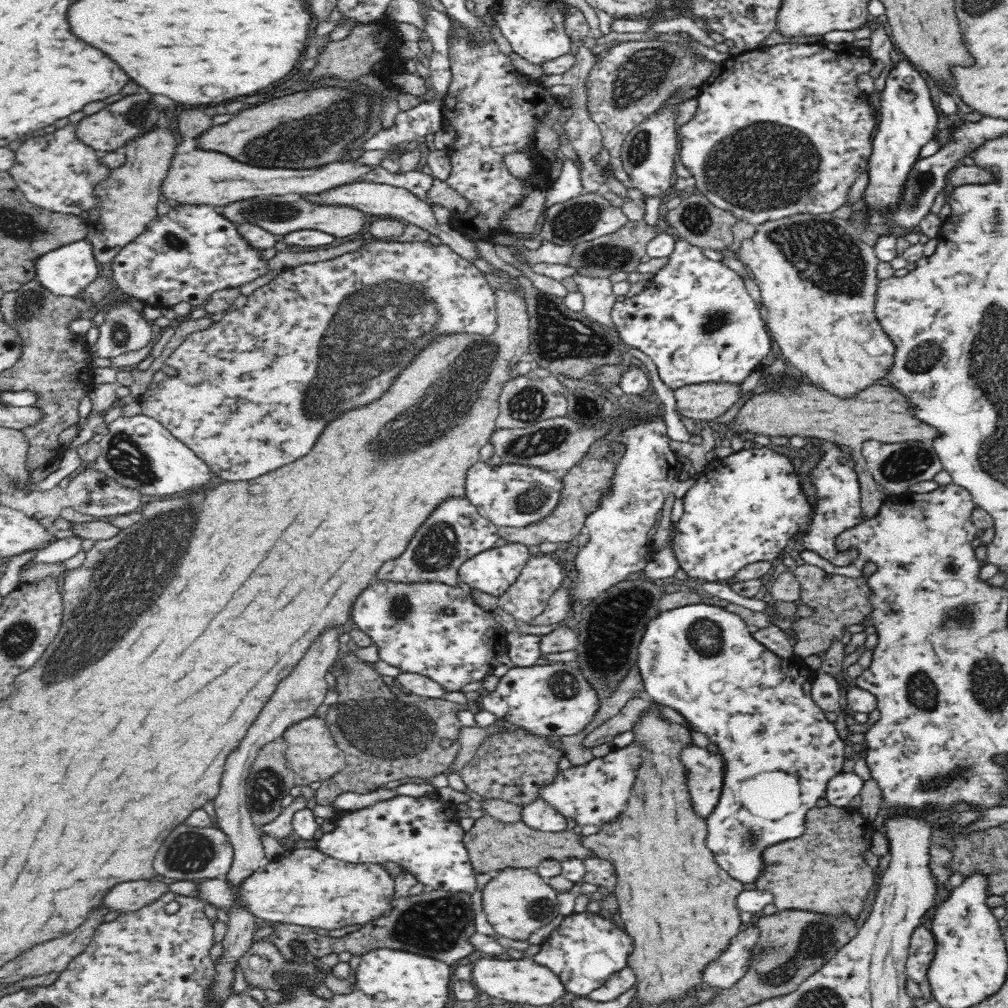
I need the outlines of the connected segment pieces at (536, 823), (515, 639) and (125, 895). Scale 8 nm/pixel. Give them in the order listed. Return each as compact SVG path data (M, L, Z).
M538 798L522 805L521 822L528 828L546 833L567 831L568 820L550 804Z
M512 630L507 634L509 642L509 658L516 667L532 666L543 656L540 641L544 635L524 634L518 630Z
M153 879L124 882L120 886L114 886L114 890L110 890L110 894L103 898L102 906L107 906L112 911L119 911L120 914L132 912L166 894L170 890L168 885Z

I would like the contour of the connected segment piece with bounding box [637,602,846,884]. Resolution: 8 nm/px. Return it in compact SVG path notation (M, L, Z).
M702 602L690 603L686 606L662 611L656 618L647 622L642 640L638 645L637 665L642 673L646 696L652 698L654 702L670 706L670 708L682 714L684 719L688 721L692 732L706 734L710 742L716 745L720 753L724 755L724 759L726 759L725 783L716 810L713 810L710 818L706 820L708 822L706 846L712 850L714 860L720 864L720 868L724 868L732 878L742 882L742 884L755 883L761 877L761 874L765 873L765 863L763 862L765 850L769 846L784 841L796 840L806 832L807 812L816 806L817 800L825 796L828 781L842 772L842 766L845 763L845 742L840 739L835 724L827 720L825 712L811 698L811 684L815 675L806 666L803 657L794 654L790 659L782 658L766 650L762 643L754 640L747 624L737 614L726 610L725 607L708 605Z

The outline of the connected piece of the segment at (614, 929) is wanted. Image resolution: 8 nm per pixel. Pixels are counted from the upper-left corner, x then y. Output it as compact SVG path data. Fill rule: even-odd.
M584 911L564 916L532 959L540 965L550 967L562 979L568 992L584 997L600 988L614 973L623 970L633 950L633 937L618 928L614 921L602 918L598 913Z

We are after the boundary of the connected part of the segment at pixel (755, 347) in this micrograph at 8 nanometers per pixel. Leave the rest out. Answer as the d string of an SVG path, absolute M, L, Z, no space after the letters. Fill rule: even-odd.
M679 243L669 261L647 287L631 298L620 298L611 310L612 324L619 337L647 354L658 369L660 380L673 390L700 383L732 383L740 385L775 349L775 343L766 332L765 319L754 299L748 294L743 280L720 261L703 256L699 247Z

